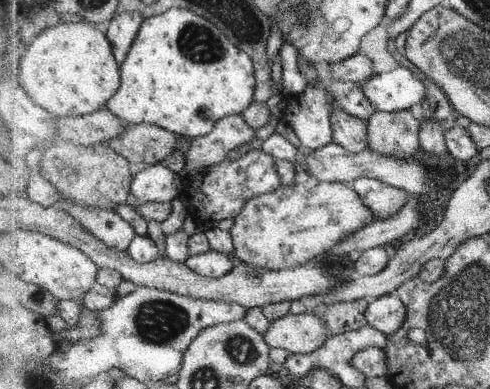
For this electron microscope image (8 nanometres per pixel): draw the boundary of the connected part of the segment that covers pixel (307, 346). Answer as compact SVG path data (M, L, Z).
M304 312L289 313L270 322L262 336L270 348L283 348L291 354L308 354L327 342L330 335L324 319Z

